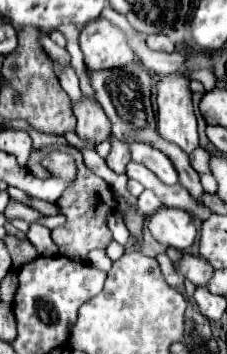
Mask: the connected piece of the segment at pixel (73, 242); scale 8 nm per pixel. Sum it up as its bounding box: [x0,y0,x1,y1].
[26,146,116,260]

